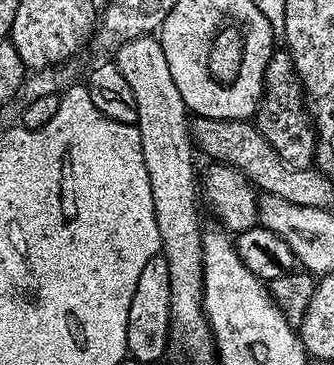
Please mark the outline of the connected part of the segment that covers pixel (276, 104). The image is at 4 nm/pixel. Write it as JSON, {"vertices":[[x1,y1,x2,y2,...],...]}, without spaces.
{"vertices":[[273,49,264,73,264,96,260,99,260,108,254,115,254,125,260,129,262,136,270,140,270,148,282,156,282,160,290,168,309,169,316,160,316,127,312,115,308,112,308,104,304,97,304,88,294,68,294,60,288,55,287,49]]}

